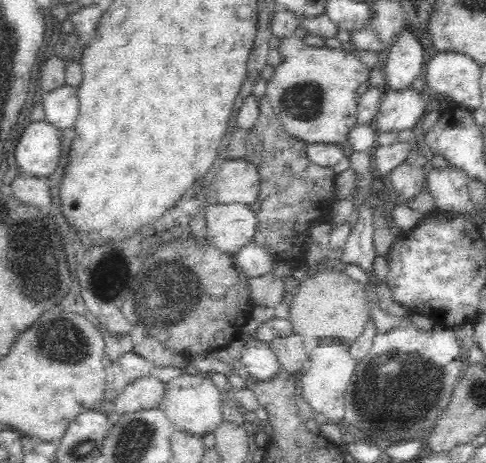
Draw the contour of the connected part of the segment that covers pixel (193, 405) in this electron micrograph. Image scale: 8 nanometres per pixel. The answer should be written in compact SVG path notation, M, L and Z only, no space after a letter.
M180 373L173 377L166 385L166 395L159 403L159 408L167 415L167 418L177 427L196 437L204 437L216 432L223 418L224 395L222 390L216 387L212 379L202 375L190 375Z

